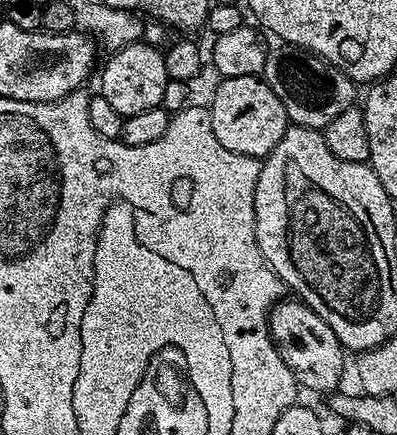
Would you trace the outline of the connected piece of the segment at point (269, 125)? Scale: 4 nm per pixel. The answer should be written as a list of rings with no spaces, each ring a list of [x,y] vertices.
[[[232,76],[220,79],[215,93],[211,96],[209,111],[213,134],[217,134],[217,142],[225,146],[225,150],[233,150],[233,154],[245,154],[256,158],[265,158],[281,142],[285,130],[289,126],[285,106],[281,106],[281,98],[269,90],[267,83],[259,76]]]

